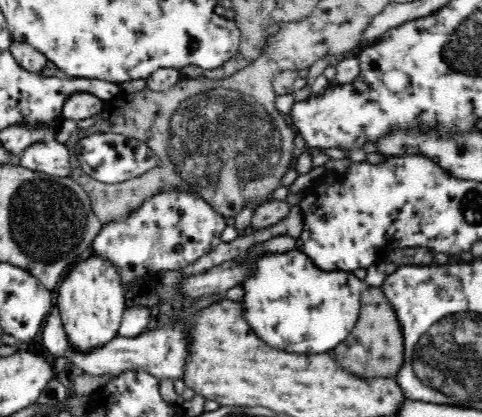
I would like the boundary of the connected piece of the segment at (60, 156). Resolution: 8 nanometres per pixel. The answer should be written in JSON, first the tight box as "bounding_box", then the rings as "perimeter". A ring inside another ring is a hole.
{"bounding_box":[18,138,74,178],"perimeter":[[[51,138],[44,143],[30,145],[18,160],[22,167],[54,177],[72,178],[74,171],[68,148]]]}

